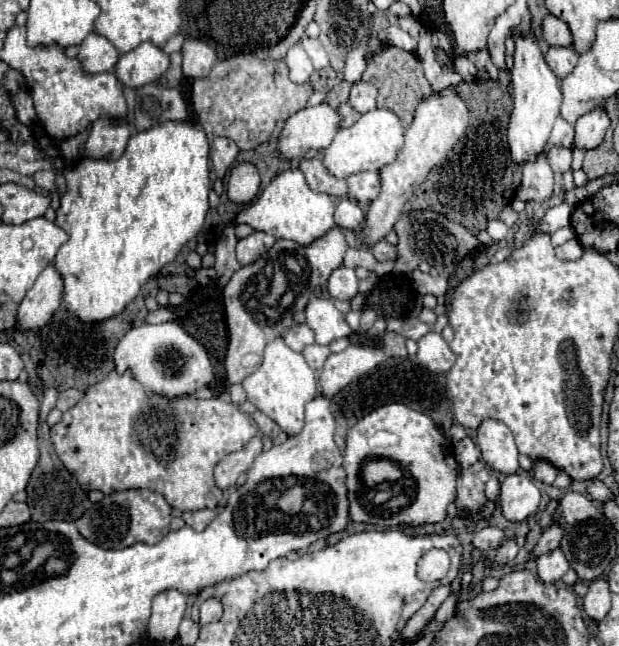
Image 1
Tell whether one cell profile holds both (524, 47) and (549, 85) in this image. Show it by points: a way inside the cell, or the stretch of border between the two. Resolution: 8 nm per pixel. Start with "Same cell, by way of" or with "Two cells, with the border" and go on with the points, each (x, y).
Same cell, by way of (529, 68)

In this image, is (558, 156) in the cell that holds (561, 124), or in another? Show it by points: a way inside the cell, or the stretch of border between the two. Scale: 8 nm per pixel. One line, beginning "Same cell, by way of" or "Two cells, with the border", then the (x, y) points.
Two cells, with the border (546, 154), (553, 147), (566, 147), (567, 149), (572, 149)

